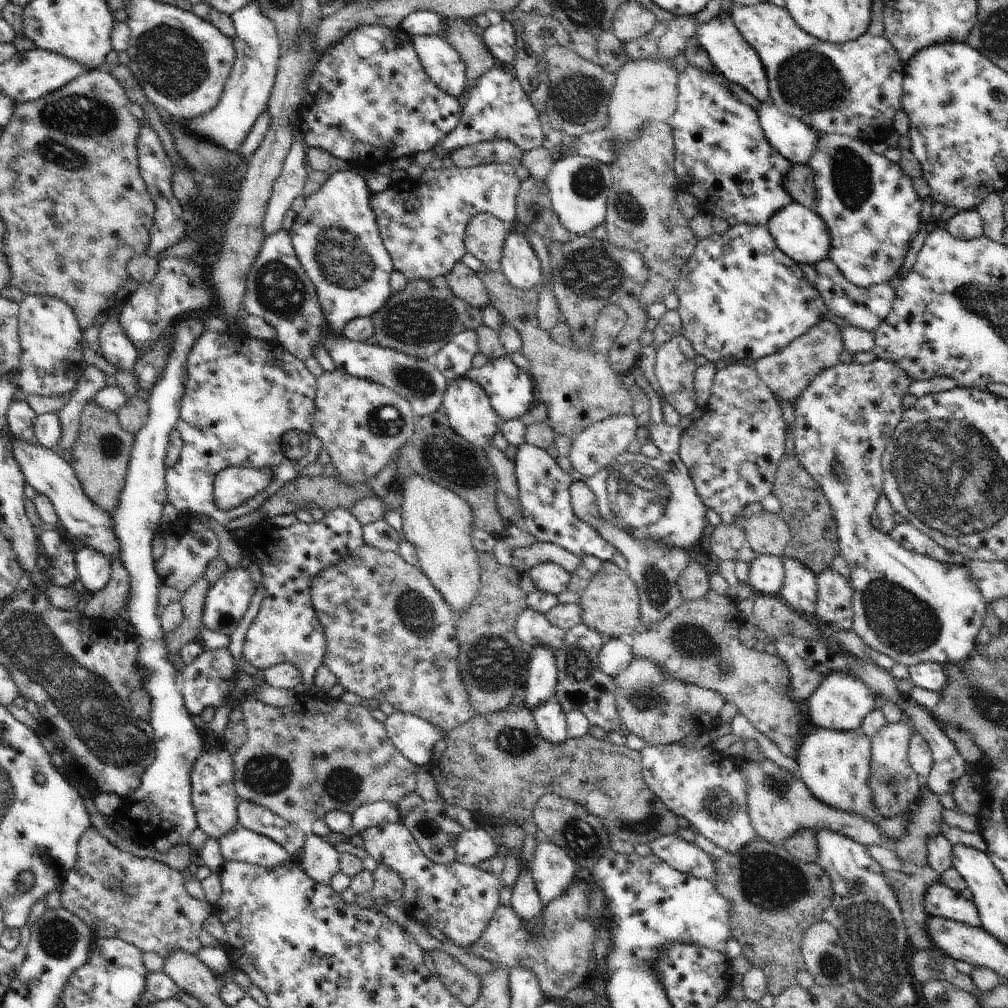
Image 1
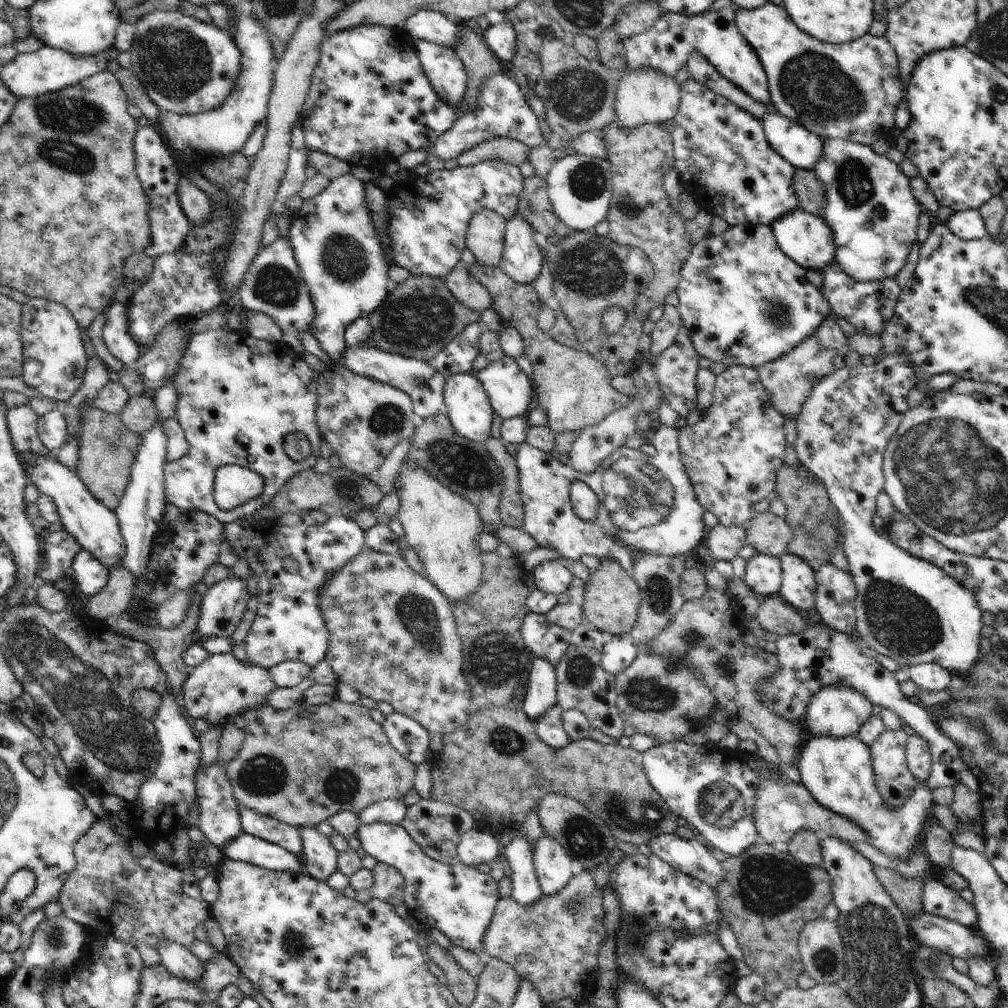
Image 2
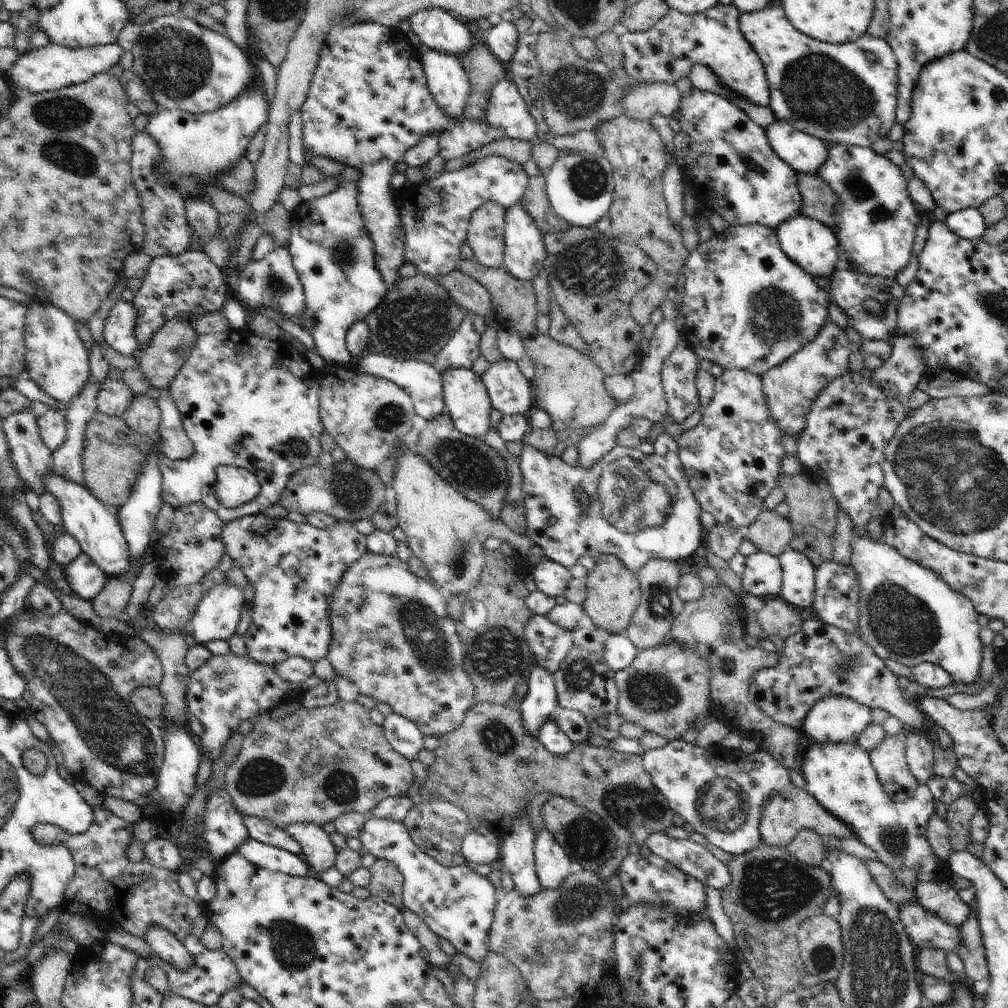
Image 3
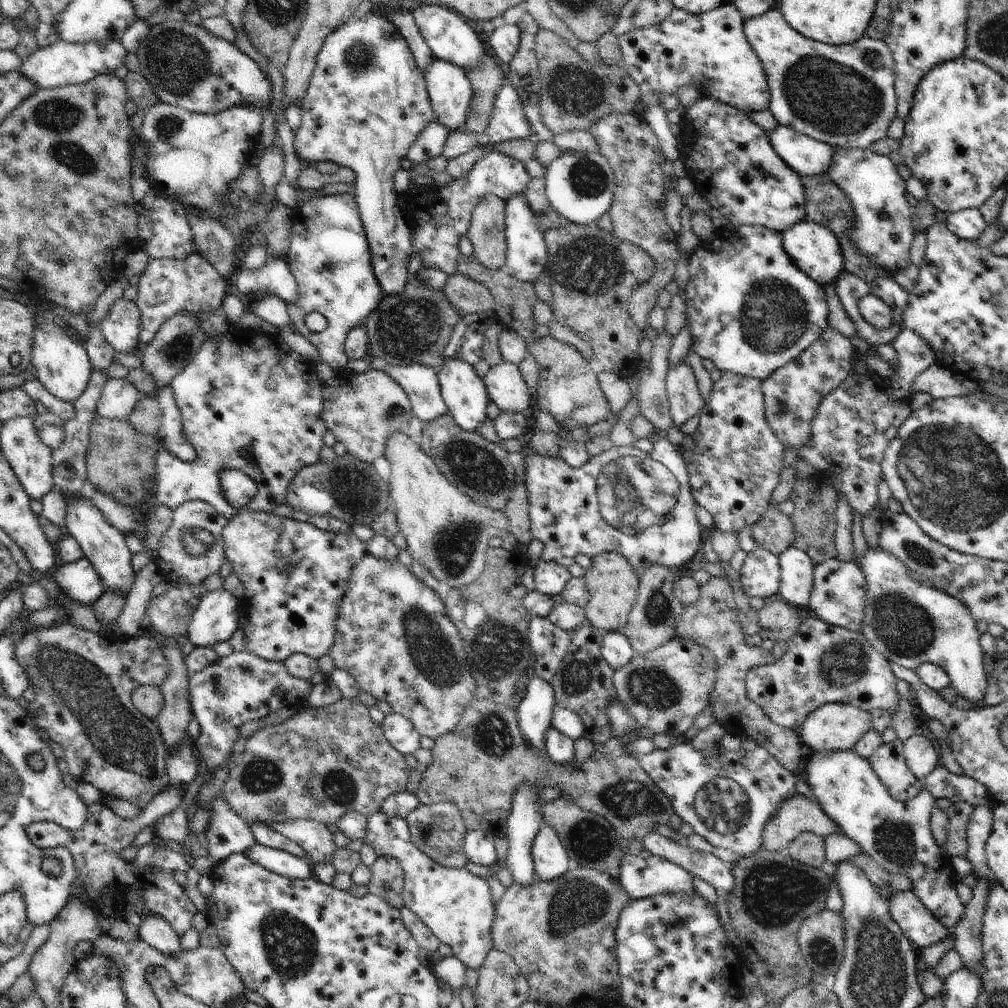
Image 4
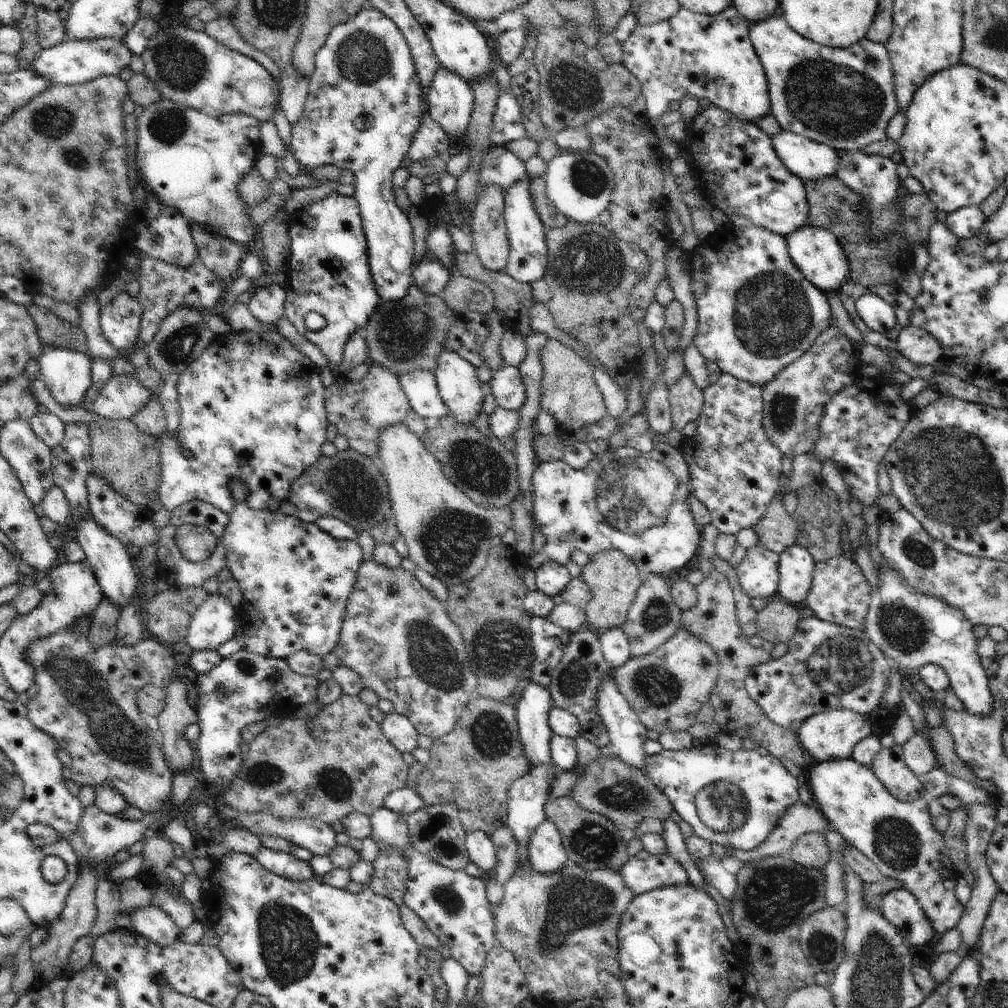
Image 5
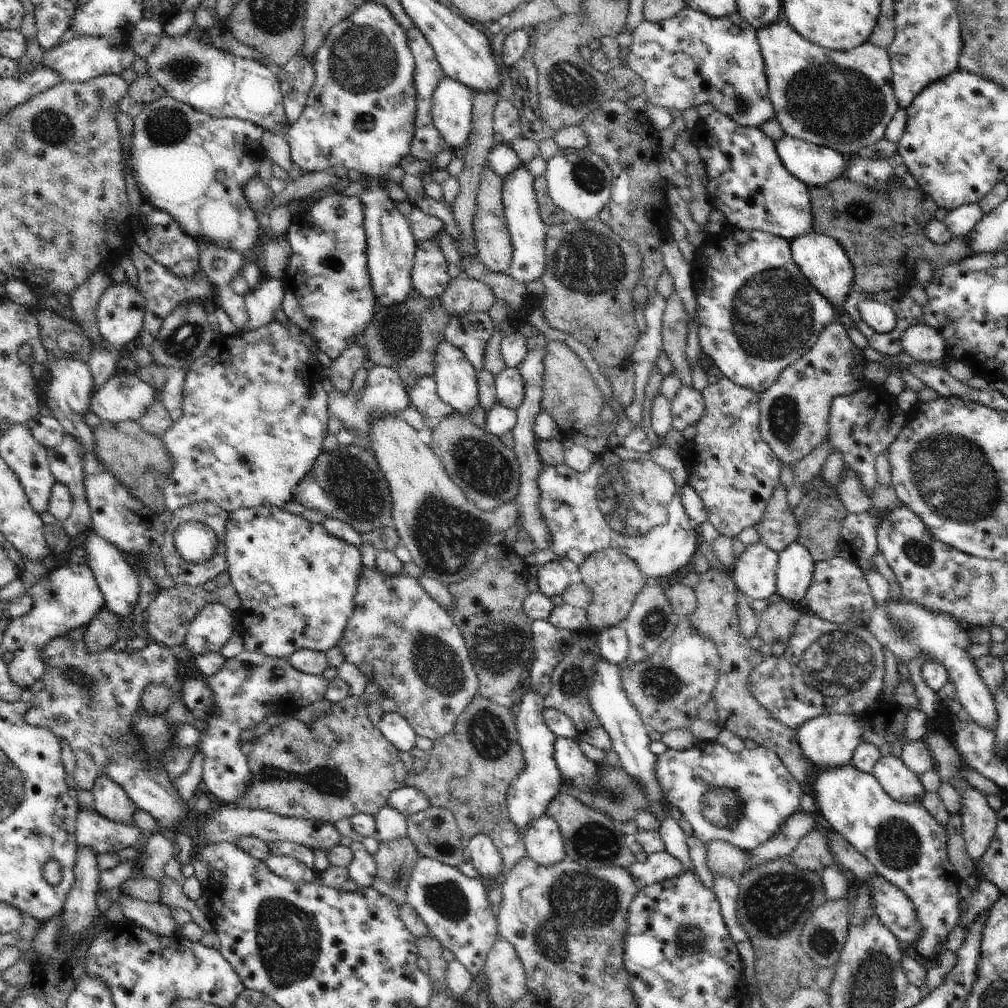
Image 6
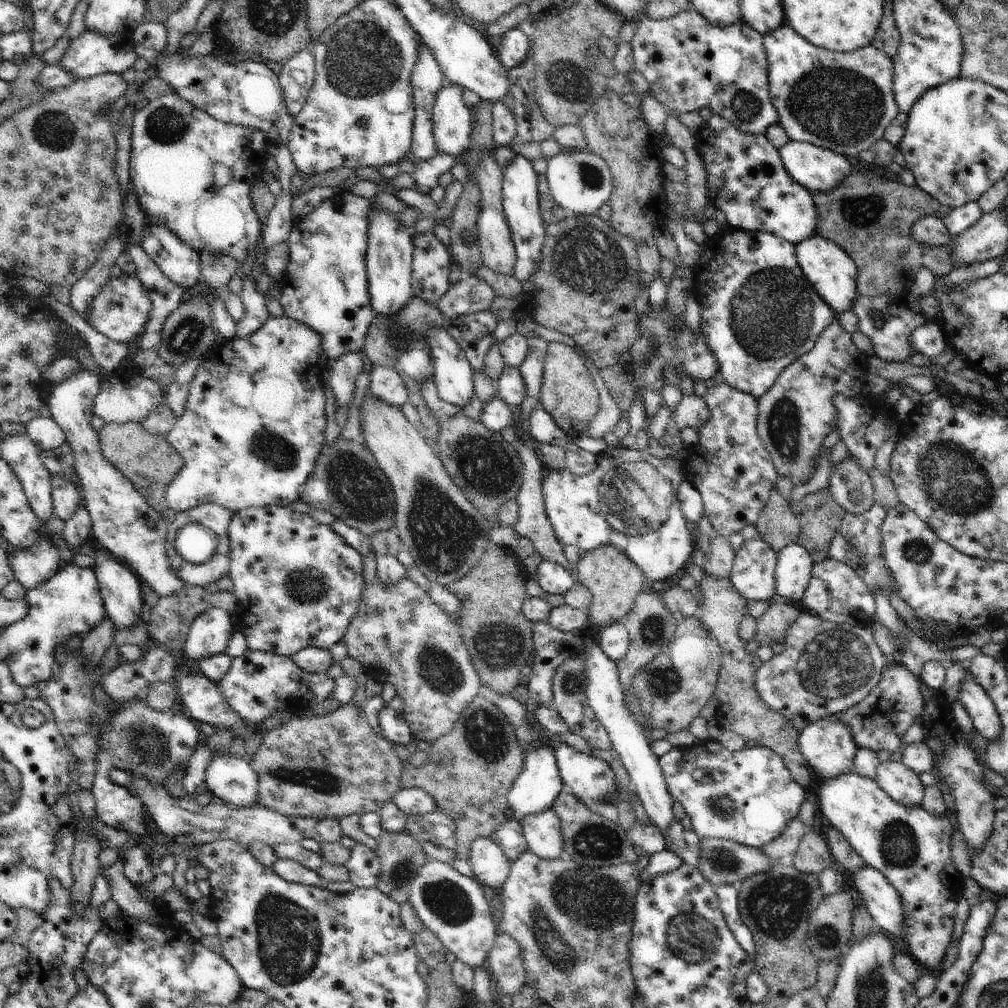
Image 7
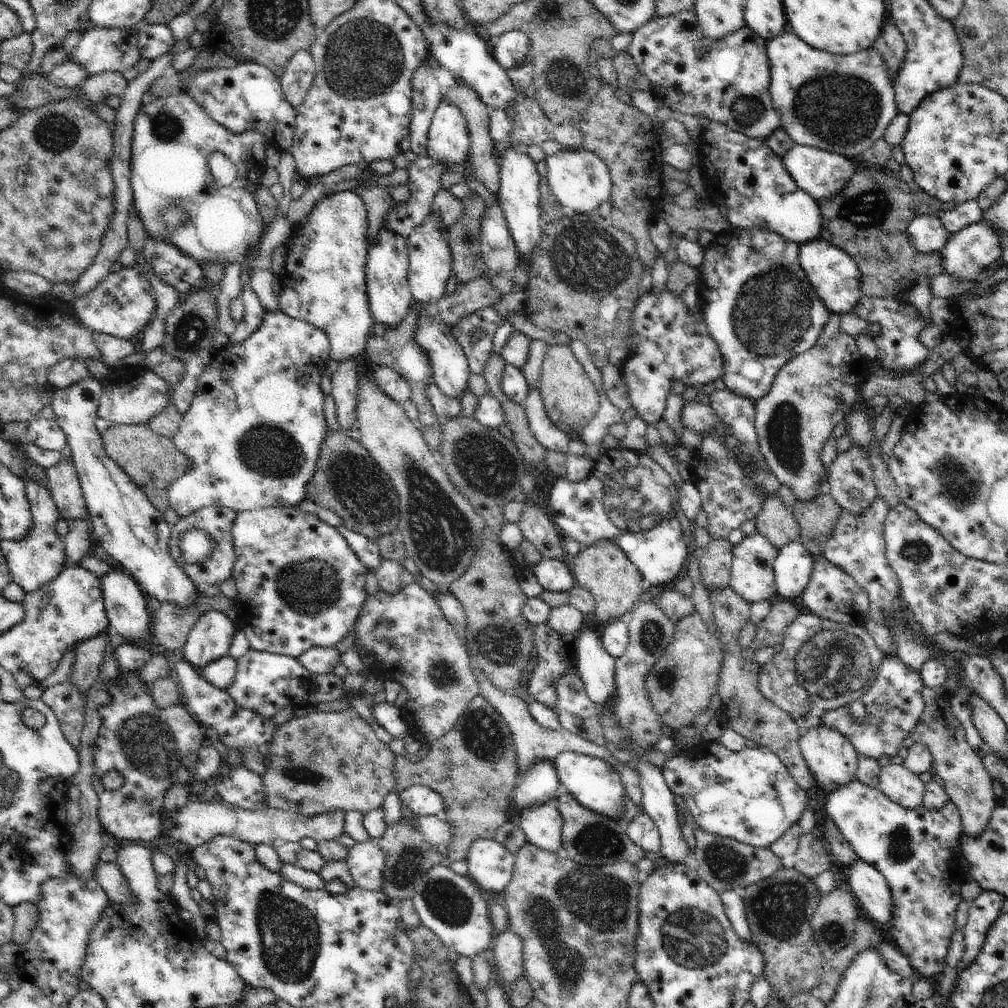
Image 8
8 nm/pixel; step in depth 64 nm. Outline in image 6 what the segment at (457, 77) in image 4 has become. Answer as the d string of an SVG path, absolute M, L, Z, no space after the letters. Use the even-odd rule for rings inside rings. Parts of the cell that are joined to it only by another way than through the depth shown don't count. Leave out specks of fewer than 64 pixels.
M442 77L432 96L434 127L444 138L444 149L461 154L468 141L473 120L473 90L466 84Z

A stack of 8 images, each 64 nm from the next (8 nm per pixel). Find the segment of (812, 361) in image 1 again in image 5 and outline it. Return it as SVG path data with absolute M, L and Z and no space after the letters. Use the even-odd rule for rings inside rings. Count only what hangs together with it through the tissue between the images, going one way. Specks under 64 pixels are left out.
M830 325L805 354L780 370L780 373L769 384L762 387L765 432L783 456L794 459L798 455L811 452L814 444L819 440L819 423L823 416L824 406L840 390L861 378L860 372L856 372L861 365L859 345L848 340L842 331Z

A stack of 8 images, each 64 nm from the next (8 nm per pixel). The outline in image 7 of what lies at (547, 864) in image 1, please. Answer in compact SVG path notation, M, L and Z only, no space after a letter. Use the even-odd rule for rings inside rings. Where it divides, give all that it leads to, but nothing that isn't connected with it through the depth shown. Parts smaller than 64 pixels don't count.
M552 807L526 816L521 822L527 848L544 859L558 858L564 850L560 818Z

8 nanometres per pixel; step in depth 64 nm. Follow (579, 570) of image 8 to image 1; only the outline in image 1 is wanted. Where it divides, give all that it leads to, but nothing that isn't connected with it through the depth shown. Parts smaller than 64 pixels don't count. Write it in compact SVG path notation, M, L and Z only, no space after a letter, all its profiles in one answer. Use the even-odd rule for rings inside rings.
M602 561L599 570L589 580L589 584L581 593L581 622L588 628L617 638L621 634L635 633L640 623L640 600L638 586L630 578L627 571L623 571L612 562Z

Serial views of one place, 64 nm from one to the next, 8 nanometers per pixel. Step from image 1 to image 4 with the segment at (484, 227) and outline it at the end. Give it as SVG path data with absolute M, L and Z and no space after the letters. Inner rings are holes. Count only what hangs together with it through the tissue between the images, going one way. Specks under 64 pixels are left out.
M487 195L472 212L468 239L474 247L473 256L488 269L502 269L505 264L505 204L497 195Z

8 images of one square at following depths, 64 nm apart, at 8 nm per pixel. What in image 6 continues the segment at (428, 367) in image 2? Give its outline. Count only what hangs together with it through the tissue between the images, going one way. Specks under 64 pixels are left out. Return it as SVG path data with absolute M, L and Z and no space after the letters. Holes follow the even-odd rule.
M434 376L416 380L416 384L407 390L410 403L424 417L447 418L454 410L437 396L437 385Z

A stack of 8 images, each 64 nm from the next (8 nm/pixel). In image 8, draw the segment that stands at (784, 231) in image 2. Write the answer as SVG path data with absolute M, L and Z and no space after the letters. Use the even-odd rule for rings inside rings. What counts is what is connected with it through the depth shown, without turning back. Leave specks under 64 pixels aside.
M818 239L800 246L798 258L816 296L822 300L822 304L831 314L842 316L854 313L856 303L863 295L862 288L860 288L862 278L859 266L849 254L824 239Z

